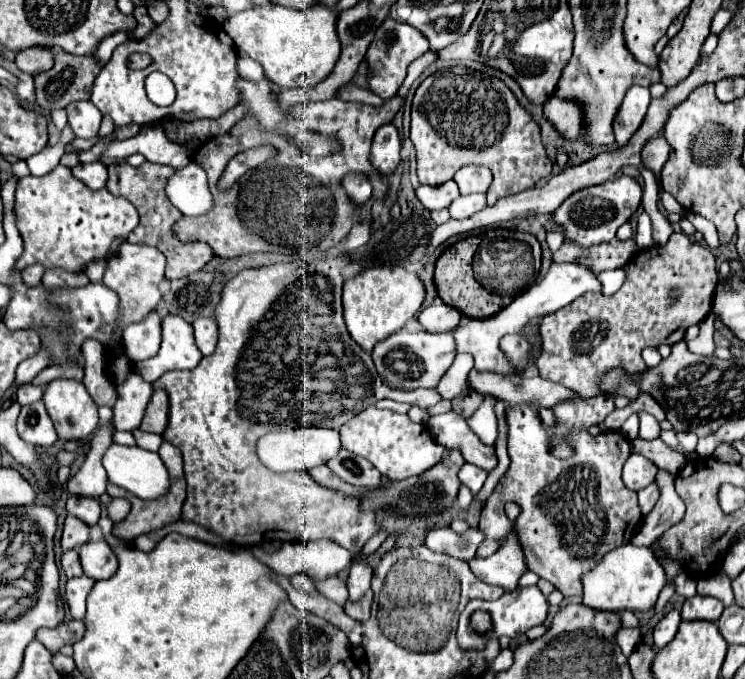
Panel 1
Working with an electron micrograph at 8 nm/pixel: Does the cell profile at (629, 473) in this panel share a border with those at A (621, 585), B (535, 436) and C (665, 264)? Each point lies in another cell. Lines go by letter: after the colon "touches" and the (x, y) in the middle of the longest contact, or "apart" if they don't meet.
A: apart
B: touches (621, 475)
C: apart

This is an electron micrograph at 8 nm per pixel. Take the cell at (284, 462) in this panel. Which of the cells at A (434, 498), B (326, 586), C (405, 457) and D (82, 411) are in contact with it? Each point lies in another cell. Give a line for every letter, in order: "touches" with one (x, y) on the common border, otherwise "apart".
A: touches (316, 466)
B: apart
C: touches (339, 439)
D: apart

